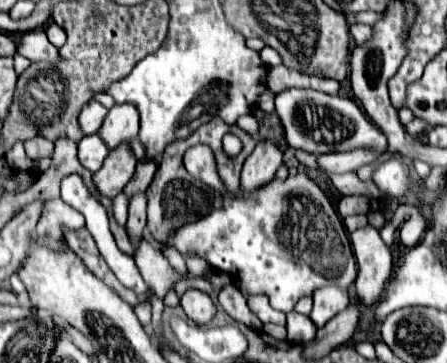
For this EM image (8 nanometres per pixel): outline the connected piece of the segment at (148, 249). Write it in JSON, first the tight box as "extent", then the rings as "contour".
{"extent":[135,241,181,297],"contour":[[[149,241],[139,243],[139,247],[135,249],[135,263],[137,263],[141,276],[151,294],[159,297],[163,295],[163,289],[161,289],[163,283],[165,283],[165,287],[169,291],[169,287],[173,285],[173,281],[181,279],[175,273],[175,269],[171,269],[171,265],[163,257],[163,253],[159,253]]]}

